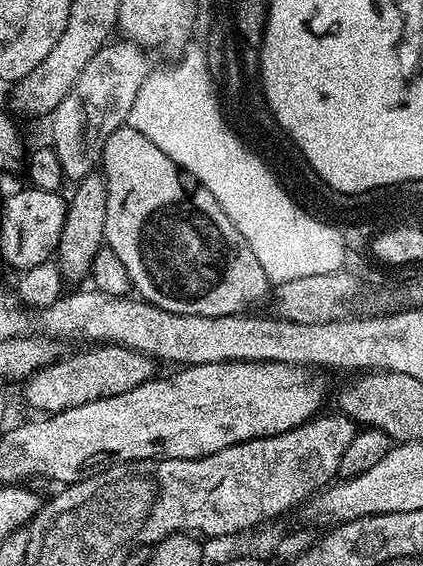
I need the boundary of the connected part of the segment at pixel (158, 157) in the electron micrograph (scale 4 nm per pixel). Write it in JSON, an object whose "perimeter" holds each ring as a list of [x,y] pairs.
{"perimeter":[[[124,126],[105,141],[101,173],[108,190],[104,241],[106,247],[117,254],[121,266],[125,266],[132,289],[143,300],[182,316],[238,316],[258,309],[255,307],[268,299],[273,284],[267,278],[266,267],[259,261],[259,256],[253,254],[251,247],[245,246],[243,233],[236,230],[218,203],[208,203],[207,212],[183,212],[180,216],[159,212],[182,202],[184,177],[179,165],[167,157],[165,150],[149,142],[139,129]]]}

